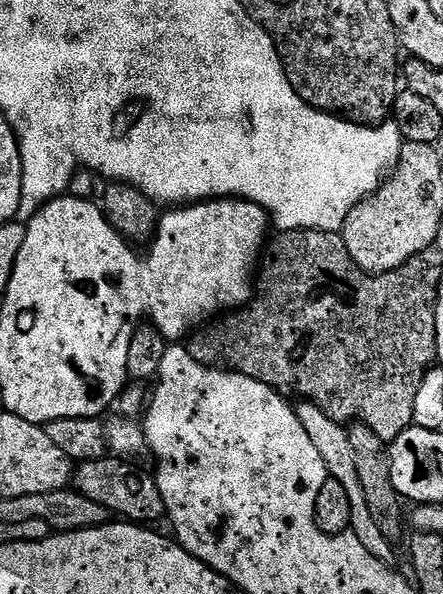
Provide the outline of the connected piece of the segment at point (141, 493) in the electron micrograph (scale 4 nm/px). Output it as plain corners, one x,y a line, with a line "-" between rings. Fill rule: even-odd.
122,458
84,460
73,472
74,491
89,498
89,502
97,502
97,506
105,506
108,513
115,515
116,512
119,515
116,517
124,521
140,526
154,525
154,520
164,519
165,502
161,498
161,490
154,475
150,471
142,472
135,466

